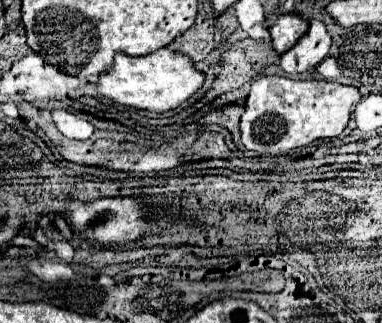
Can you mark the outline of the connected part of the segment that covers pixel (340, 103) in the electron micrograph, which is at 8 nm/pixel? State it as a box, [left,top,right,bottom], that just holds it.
[240,76,360,156]

